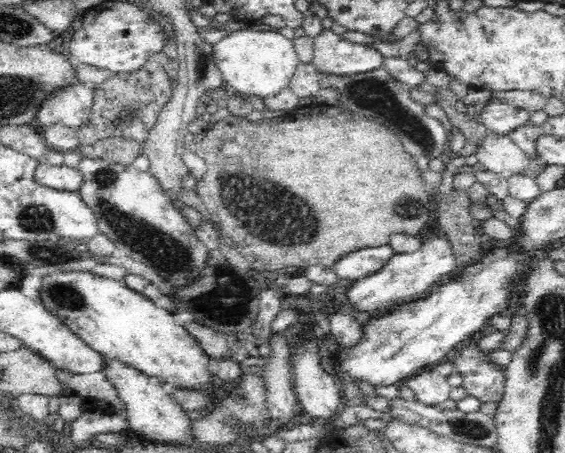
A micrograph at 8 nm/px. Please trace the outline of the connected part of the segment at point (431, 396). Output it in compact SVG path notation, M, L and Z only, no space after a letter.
M436 369L420 371L408 378L406 385L416 394L416 400L434 406L450 397L451 385L447 377L441 375Z

